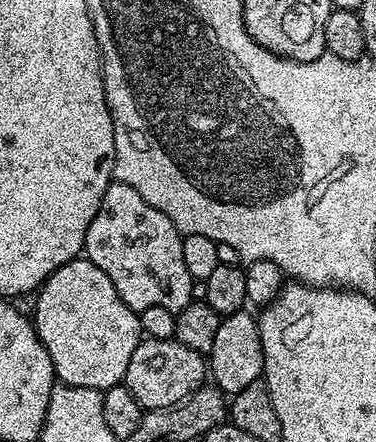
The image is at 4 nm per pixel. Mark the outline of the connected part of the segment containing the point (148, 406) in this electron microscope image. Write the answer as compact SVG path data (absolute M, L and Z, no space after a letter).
M145 337L130 356L130 368L126 368L123 385L138 400L145 411L157 410L186 400L206 382L206 358L203 353L177 342L175 337L154 339Z

